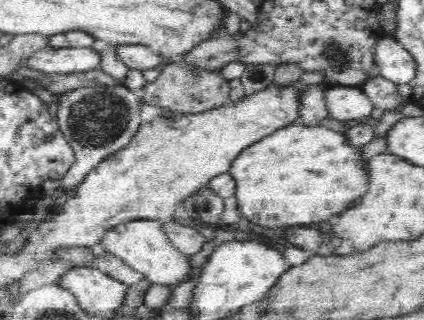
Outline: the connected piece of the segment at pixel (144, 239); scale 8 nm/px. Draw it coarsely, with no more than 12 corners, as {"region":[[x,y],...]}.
{"region":[[161,219],[118,224],[103,238],[155,284],[191,278],[193,256]]}

